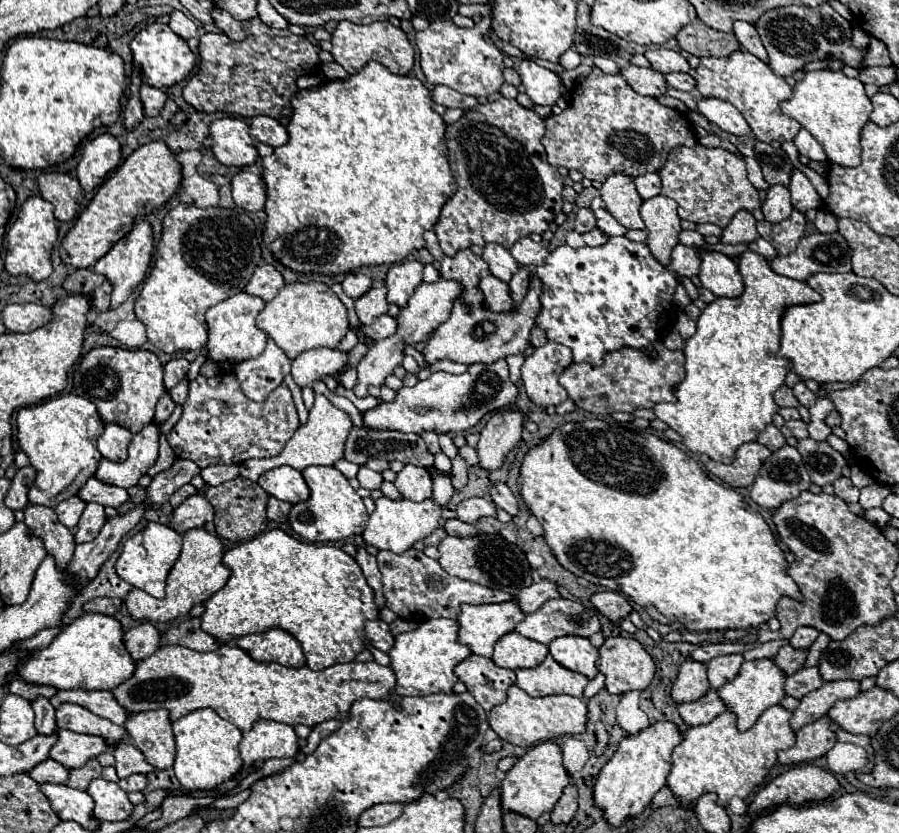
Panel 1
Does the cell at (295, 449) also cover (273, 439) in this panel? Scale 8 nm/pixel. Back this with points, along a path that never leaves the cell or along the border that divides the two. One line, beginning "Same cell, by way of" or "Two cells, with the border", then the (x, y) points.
Two cells, with the border (240, 466), (249, 459), (262, 459), (279, 455), (300, 425)

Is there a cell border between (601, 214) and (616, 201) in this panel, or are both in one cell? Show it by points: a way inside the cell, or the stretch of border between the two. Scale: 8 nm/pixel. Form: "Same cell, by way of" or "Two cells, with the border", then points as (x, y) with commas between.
Two cells, with the border (606, 208), (628, 230)

